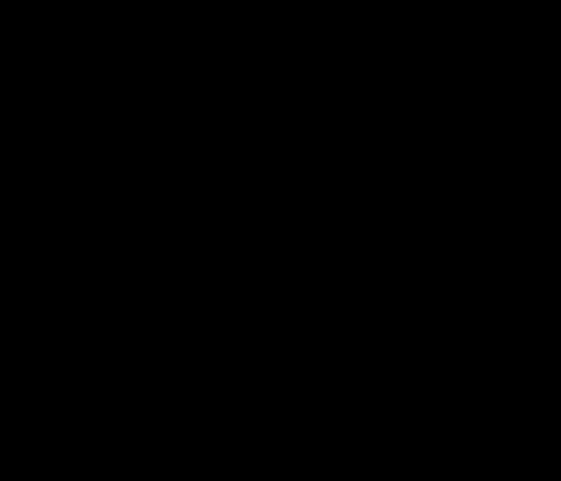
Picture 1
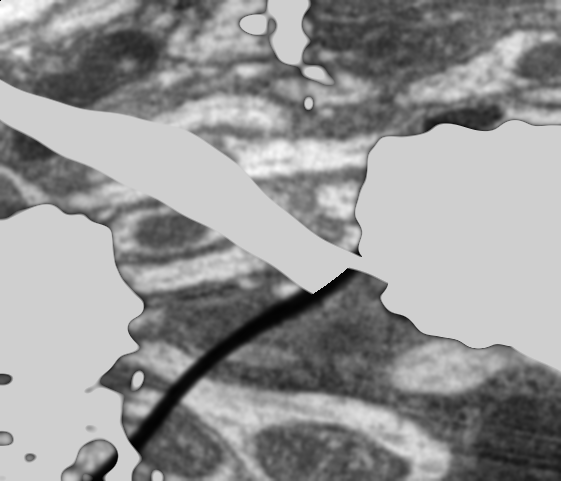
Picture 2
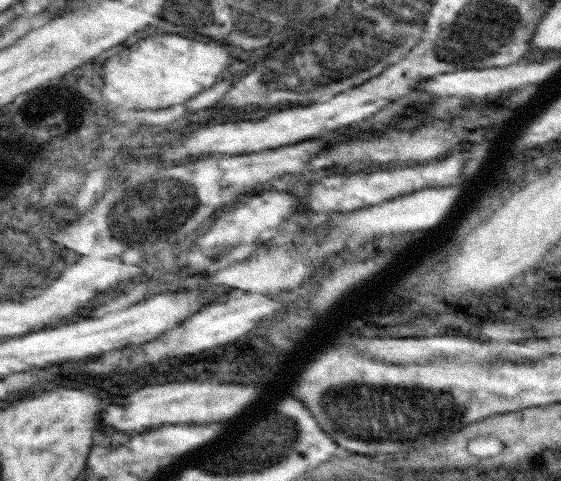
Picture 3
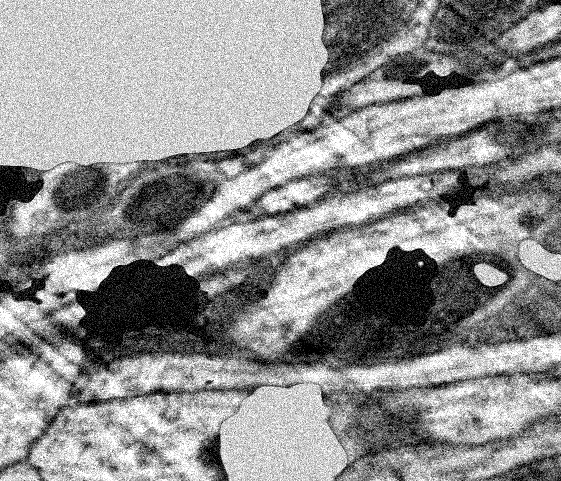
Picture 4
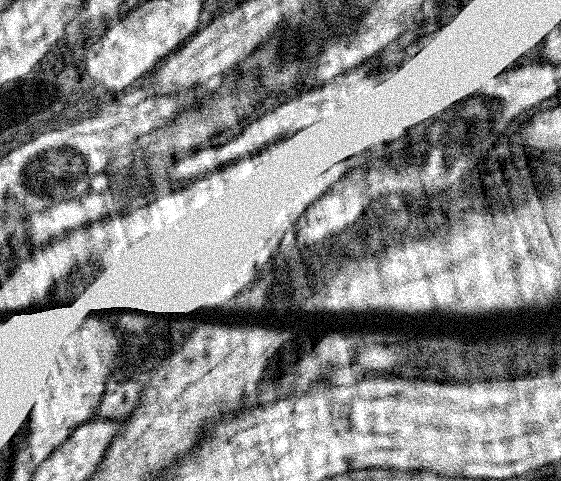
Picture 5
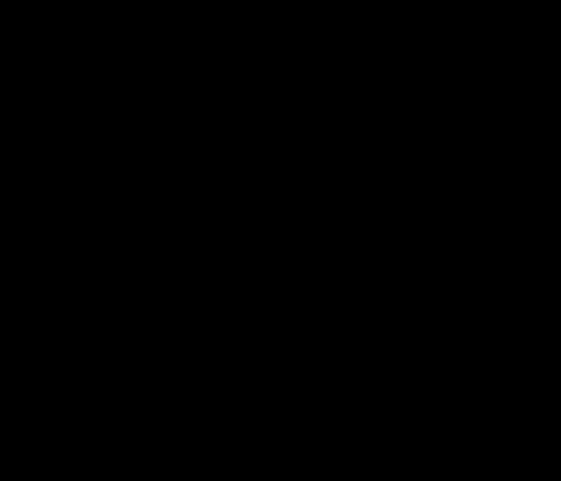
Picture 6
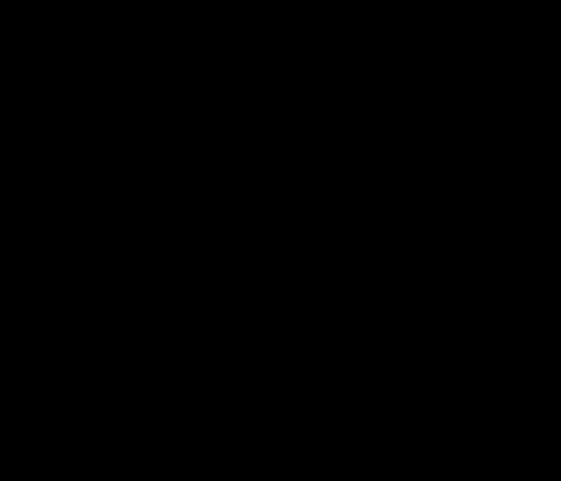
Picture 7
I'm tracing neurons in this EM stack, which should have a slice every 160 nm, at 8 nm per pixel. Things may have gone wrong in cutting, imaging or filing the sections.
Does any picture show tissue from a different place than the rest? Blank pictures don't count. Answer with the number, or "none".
none

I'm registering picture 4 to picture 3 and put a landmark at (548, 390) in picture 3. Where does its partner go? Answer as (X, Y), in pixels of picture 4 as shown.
(539, 397)

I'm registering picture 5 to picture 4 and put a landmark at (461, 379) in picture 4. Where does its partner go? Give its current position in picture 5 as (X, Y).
(488, 382)

